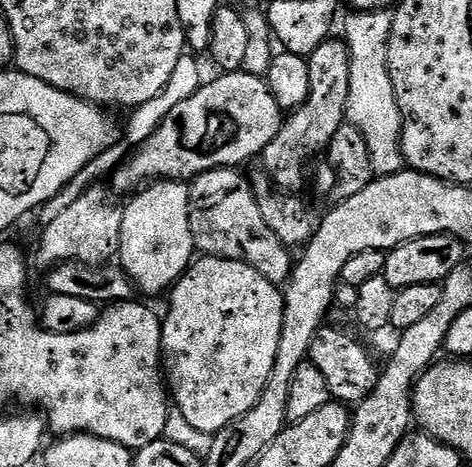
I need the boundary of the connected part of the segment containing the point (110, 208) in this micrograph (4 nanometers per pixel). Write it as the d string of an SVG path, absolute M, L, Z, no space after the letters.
M95 185L89 187L84 193L84 197L80 197L72 205L68 205L68 209L64 209L59 216L53 221L48 221L41 228L42 236L38 239L38 263L45 269L53 269L59 267L62 263L89 263L91 265L106 265L117 256L120 249L120 229L122 228L123 208L117 207L110 200L111 192L105 191L105 186Z

